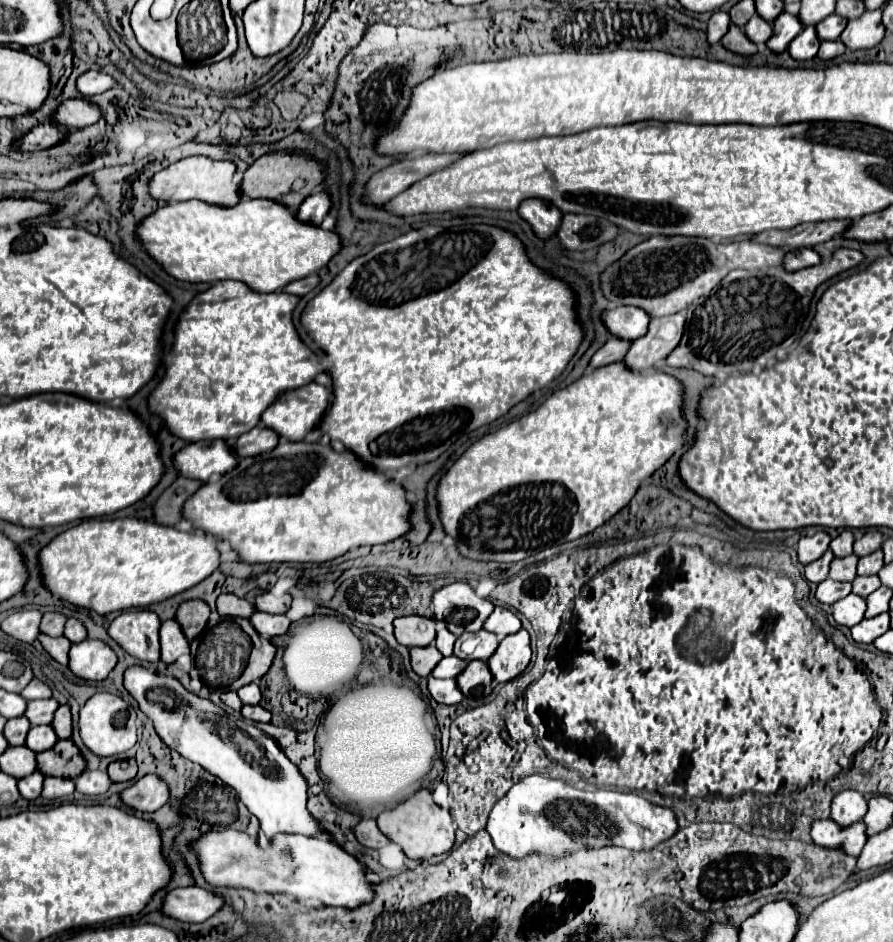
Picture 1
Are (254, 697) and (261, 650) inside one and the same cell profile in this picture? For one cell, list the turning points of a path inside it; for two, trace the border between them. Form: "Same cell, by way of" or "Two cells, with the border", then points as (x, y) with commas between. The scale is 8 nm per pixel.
Two cells, with the border (237, 691), (240, 690), (240, 688), (247, 686), (248, 684), (258, 682)

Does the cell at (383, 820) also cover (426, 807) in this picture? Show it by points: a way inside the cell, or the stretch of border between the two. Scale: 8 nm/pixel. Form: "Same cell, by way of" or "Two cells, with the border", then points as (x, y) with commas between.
Same cell, by way of (404, 817)

